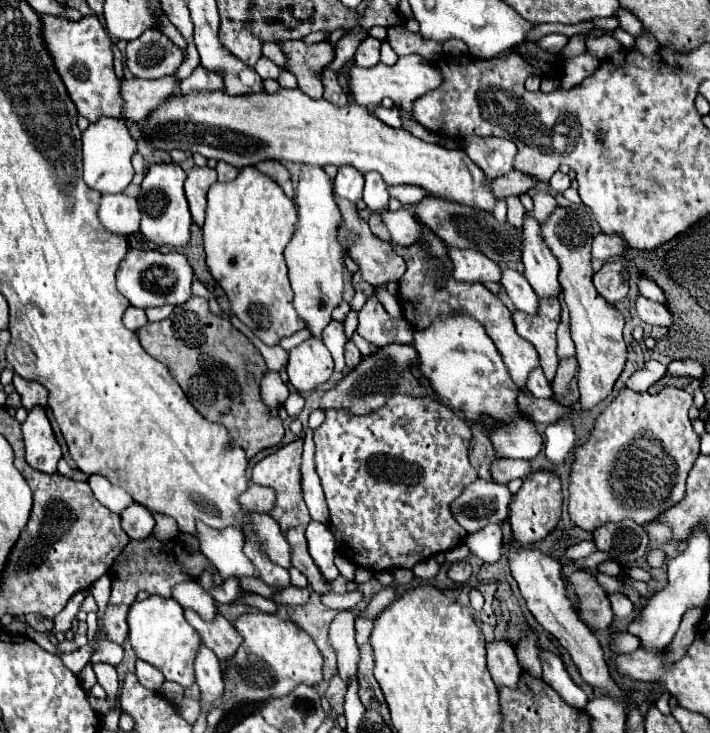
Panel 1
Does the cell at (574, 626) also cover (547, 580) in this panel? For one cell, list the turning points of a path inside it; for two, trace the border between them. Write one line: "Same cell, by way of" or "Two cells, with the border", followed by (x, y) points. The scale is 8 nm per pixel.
Same cell, by way of (553, 605)

